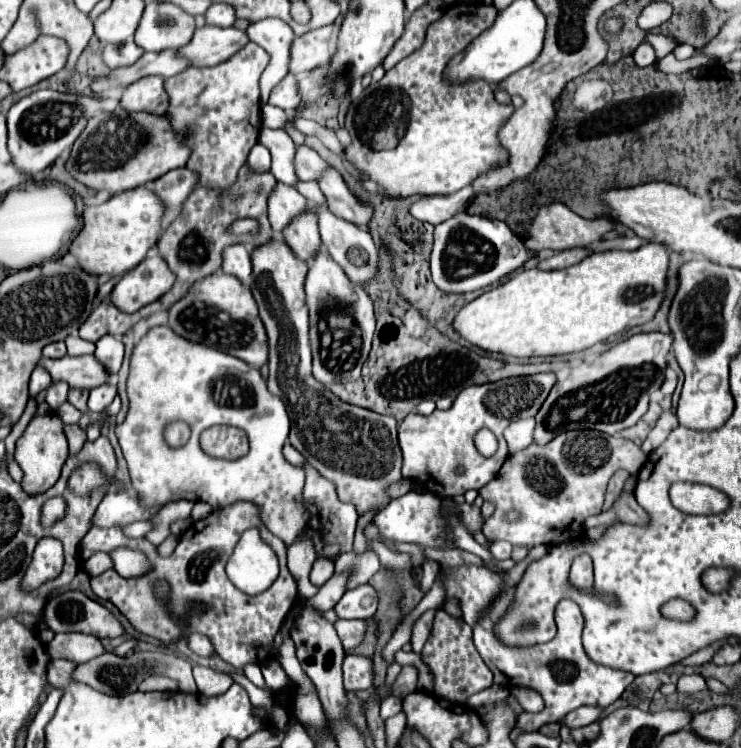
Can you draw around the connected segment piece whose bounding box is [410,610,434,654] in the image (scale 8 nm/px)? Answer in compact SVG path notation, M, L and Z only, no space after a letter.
M426 610L414 624L412 624L412 650L418 654L422 650L422 644L426 644L426 636L430 636L430 620L434 618L434 610Z

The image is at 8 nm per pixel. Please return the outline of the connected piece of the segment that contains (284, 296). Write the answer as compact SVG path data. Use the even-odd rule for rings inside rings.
M270 238L270 242L252 250L250 290L258 302L270 344L268 390L286 404L290 416L290 444L310 466L336 486L338 498L354 504L358 516L380 512L392 500L386 492L388 486L402 480L402 452L396 436L396 420L392 416L342 402L330 390L324 390L312 376L308 312L302 292L306 272L306 262L298 260L284 240Z

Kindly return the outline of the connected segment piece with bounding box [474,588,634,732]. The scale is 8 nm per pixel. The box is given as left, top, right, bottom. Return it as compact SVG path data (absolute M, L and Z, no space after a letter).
M514 588L508 590L502 598L498 598L494 602L494 606L490 608L490 612L484 614L480 624L474 628L474 644L476 644L484 664L492 670L496 684L528 686L542 694L544 710L538 714L522 712L516 722L518 728L528 730L528 732L540 730L544 724L560 722L560 718L564 718L568 712L572 712L580 706L606 708L622 696L622 692L634 680L634 676L630 672L626 674L622 670L610 670L606 666L598 666L586 656L586 652L582 648L582 640L580 640L580 634L584 628L584 618L580 614L580 608L570 600L564 600L558 604L558 636L554 640L550 640L546 644L530 646L530 648L502 646L502 642L494 636L494 624L504 614L504 608L508 608L508 604L512 602L512 596L514 596Z

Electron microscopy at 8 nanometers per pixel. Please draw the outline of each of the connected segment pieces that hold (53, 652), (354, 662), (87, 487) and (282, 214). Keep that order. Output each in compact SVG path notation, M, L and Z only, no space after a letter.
M80 632L56 634L54 640L48 644L50 658L66 658L66 660L74 660L76 664L82 664L84 660L92 660L94 656L100 656L104 652L106 650L98 638Z
M346 656L342 664L344 672L344 688L352 692L370 690L374 686L372 660L364 656Z
M84 464L82 468L78 468L78 470L72 474L72 478L70 478L68 484L70 484L72 492L76 492L76 494L88 494L90 490L104 486L104 484L106 484L106 478L104 478L104 474L98 470L98 466L94 466L94 464Z
M278 182L268 196L268 220L274 234L280 234L282 228L306 206L308 206L306 198L298 194L296 188Z

